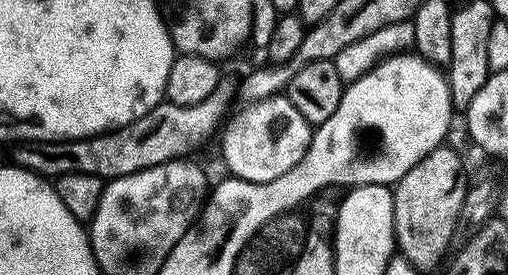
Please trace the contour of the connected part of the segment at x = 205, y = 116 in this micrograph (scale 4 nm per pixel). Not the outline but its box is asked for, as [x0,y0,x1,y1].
[78,76,237,180]

